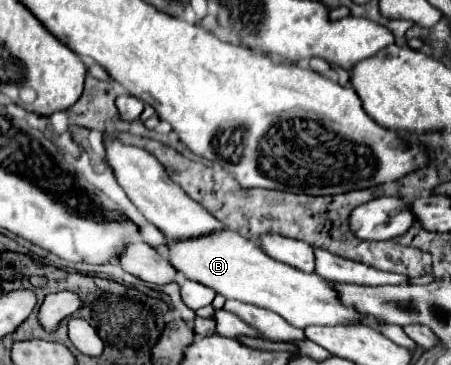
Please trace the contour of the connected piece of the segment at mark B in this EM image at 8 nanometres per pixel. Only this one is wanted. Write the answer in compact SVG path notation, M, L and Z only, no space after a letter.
M222 230L222 234L212 234L212 238L194 238L194 242L170 242L168 246L170 262L180 270L188 280L200 282L224 298L240 300L246 304L256 304L280 314L288 324L296 328L306 328L312 324L318 326L372 326L378 328L382 322L358 312L352 306L340 302L338 292L330 280L320 278L318 274L308 274L298 268L286 266L270 258L256 242L242 238L236 232Z

